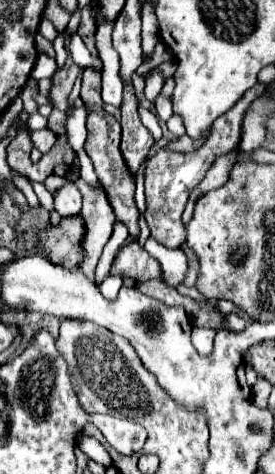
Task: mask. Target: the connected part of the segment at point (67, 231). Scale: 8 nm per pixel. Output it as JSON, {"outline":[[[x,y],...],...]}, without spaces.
{"outline":[[[81,217],[77,219],[61,219],[59,227],[51,227],[43,233],[41,245],[49,253],[49,259],[57,265],[75,269],[81,263],[81,249],[75,243],[75,233],[83,237],[83,223]]]}

